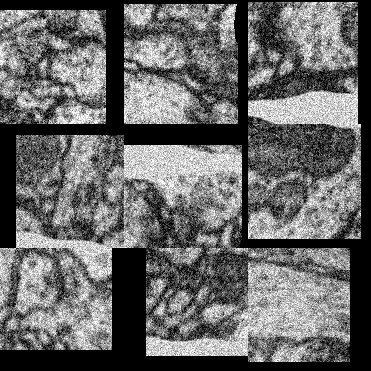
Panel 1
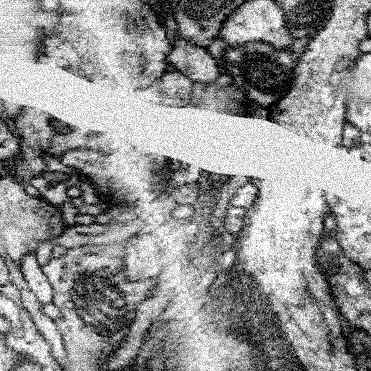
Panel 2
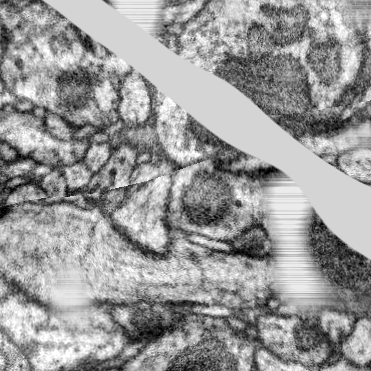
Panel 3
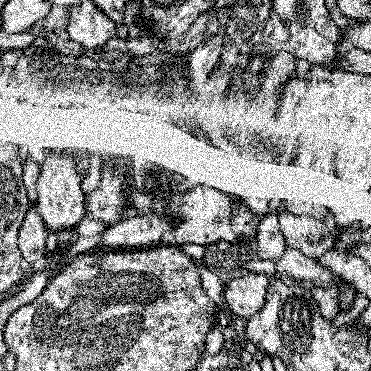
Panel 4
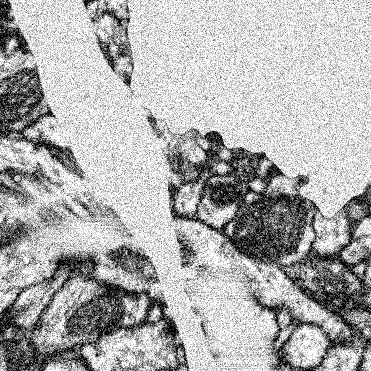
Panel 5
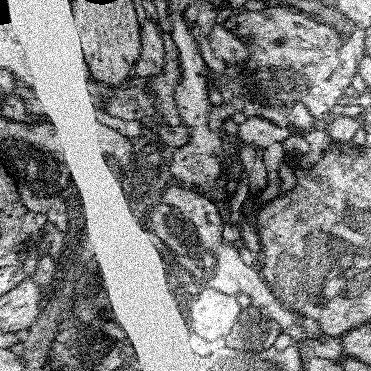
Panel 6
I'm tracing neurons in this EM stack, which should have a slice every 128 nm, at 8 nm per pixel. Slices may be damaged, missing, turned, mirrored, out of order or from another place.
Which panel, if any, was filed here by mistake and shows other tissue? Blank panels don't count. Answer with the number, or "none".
none

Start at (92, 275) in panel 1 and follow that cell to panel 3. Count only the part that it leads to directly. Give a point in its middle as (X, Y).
(57, 125)

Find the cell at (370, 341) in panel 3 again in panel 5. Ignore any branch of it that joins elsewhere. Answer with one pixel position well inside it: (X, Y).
(309, 343)

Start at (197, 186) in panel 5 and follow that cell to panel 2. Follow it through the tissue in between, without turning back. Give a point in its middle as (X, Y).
(241, 199)

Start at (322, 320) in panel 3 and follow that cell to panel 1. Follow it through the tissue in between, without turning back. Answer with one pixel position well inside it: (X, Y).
(9, 89)

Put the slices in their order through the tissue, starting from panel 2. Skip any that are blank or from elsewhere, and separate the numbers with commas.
2, 5, 6, 4, 3, 1

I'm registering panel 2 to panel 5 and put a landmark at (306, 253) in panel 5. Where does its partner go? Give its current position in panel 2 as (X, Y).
(276, 30)

